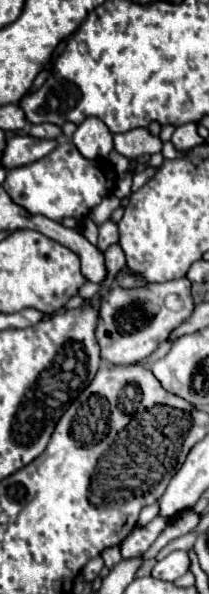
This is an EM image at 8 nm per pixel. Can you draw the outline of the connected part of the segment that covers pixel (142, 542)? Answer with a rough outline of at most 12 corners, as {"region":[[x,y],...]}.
{"region":[[155,517],[119,545],[123,559],[143,555],[169,519]]}

